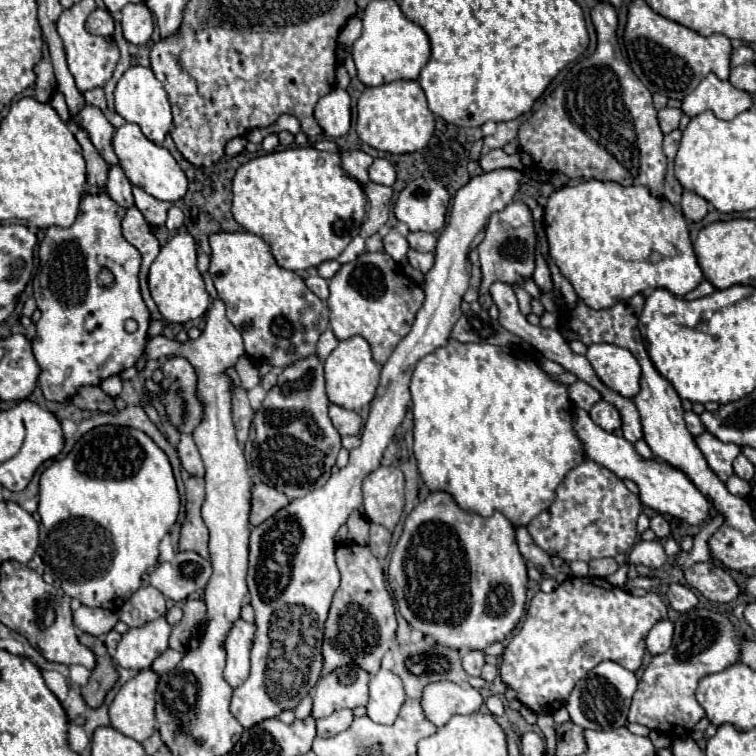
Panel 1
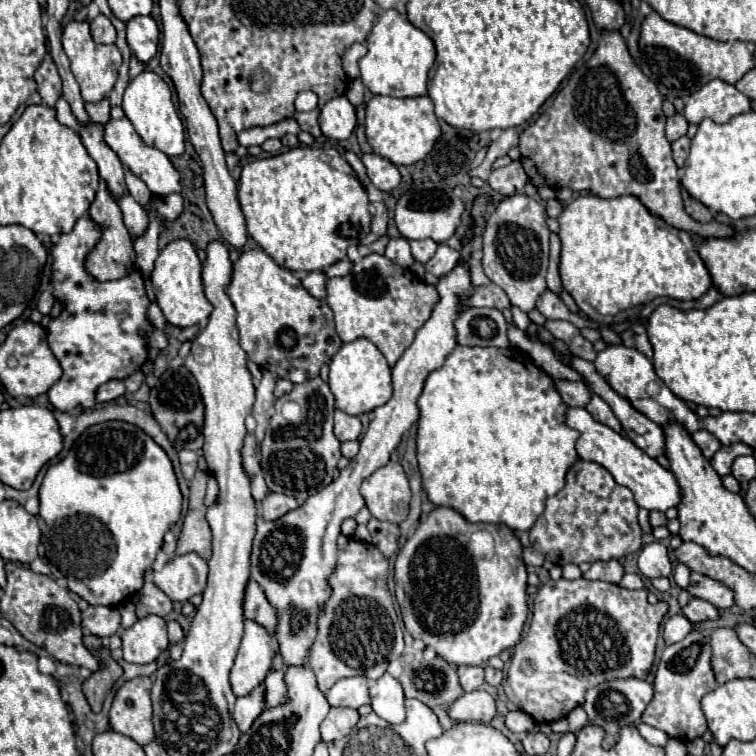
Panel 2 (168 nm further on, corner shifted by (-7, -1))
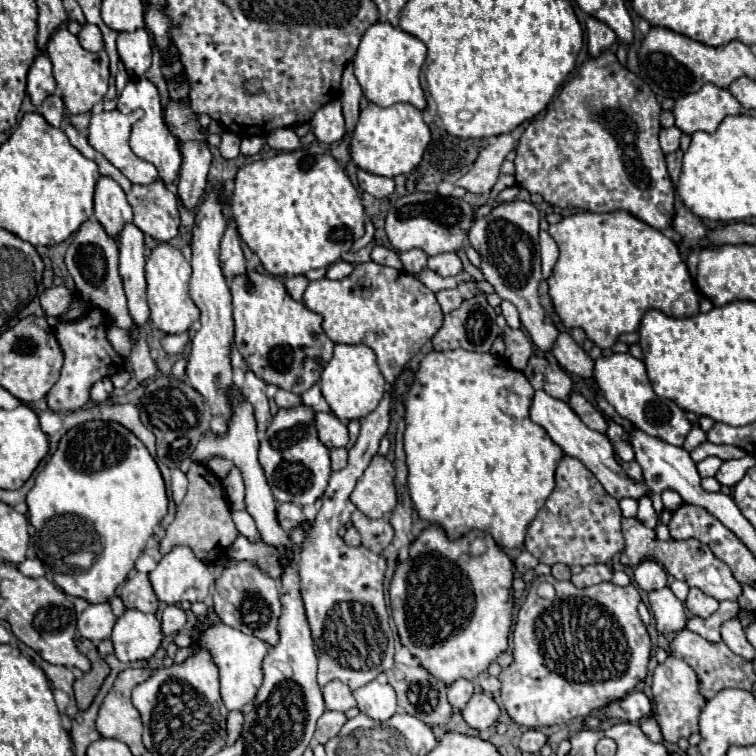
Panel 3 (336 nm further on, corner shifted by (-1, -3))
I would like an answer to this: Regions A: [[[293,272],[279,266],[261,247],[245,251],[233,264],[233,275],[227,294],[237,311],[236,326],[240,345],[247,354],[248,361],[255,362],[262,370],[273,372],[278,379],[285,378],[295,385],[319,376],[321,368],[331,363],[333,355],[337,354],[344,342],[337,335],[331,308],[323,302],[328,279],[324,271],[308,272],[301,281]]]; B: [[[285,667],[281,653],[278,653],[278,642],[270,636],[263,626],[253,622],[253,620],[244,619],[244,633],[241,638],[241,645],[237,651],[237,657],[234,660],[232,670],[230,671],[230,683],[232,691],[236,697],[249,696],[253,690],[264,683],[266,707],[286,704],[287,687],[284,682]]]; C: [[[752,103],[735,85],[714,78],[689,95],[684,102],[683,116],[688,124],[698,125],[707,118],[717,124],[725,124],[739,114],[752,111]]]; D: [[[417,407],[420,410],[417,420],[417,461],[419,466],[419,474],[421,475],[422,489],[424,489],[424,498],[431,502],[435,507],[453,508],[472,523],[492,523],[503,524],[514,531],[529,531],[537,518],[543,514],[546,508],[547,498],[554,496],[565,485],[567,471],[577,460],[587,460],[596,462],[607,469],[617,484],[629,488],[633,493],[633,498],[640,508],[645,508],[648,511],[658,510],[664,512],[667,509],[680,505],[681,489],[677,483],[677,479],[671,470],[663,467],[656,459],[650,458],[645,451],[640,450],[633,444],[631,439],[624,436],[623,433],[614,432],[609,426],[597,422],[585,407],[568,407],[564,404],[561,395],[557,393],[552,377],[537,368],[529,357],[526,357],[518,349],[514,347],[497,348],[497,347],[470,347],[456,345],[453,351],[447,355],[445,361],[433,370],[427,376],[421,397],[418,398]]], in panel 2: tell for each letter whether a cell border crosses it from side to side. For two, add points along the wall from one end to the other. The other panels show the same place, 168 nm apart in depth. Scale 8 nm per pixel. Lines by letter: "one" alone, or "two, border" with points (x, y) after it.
A: two, border (301, 281), (300, 283), (314, 297), (322, 300)
B: two, border (277, 653), (272, 657), (269, 671), (264, 677), (264, 682)
C: one
D: two, border (568, 407), (564, 412), (564, 422), (578, 433), (575, 451), (580, 458)

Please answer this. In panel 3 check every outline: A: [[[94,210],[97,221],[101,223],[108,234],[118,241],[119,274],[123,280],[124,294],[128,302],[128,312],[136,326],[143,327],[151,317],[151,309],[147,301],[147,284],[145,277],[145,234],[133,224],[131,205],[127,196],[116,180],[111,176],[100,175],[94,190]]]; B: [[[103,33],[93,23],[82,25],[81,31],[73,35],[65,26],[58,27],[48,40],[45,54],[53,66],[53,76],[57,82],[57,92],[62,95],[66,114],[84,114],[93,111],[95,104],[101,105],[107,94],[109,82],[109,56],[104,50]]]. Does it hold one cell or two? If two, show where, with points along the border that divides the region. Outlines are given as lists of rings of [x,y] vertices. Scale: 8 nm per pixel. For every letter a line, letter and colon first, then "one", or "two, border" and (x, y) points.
A: two, border (131, 222), (127, 221), (122, 226), (117, 240)
B: two, border (76, 35), (78, 41), (88, 51), (96, 52), (103, 49)

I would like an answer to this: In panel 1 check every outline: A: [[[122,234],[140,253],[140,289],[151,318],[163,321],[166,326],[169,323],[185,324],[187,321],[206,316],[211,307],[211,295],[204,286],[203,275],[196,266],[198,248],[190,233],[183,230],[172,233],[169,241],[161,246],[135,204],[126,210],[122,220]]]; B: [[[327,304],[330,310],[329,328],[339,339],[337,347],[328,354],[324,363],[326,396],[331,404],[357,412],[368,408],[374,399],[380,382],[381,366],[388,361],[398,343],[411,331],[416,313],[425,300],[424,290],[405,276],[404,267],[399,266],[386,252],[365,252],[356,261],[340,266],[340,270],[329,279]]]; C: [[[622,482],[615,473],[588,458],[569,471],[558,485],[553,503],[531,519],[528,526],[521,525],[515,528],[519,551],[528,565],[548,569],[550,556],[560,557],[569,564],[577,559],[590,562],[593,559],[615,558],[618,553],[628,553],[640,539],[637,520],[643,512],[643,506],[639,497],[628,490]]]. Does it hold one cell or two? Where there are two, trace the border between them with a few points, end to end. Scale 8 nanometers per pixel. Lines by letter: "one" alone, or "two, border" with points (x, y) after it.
A: two, border (161, 246), (148, 269), (147, 284), (151, 298), (159, 313), (169, 322)
B: two, border (339, 341), (359, 334), (369, 345), (372, 358), (380, 366)
C: two, border (527, 526), (527, 531), (534, 542), (551, 555)

